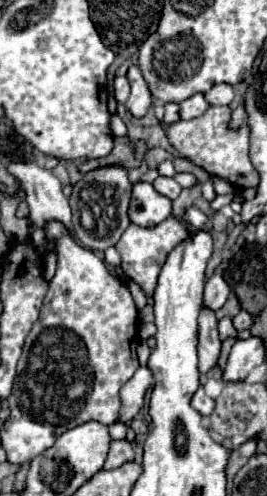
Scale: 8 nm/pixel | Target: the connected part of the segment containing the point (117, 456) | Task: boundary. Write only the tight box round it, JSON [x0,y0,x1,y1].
[104,440,134,470]

